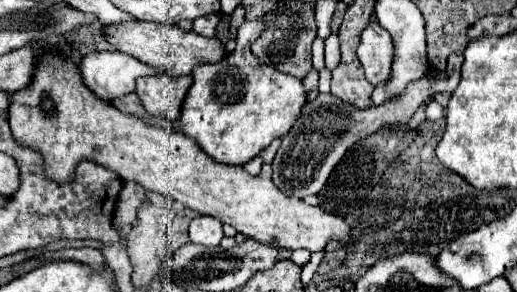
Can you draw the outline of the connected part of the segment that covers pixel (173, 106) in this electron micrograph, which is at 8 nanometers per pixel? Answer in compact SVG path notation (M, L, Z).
M169 74L137 78L137 96L149 114L159 114L169 120L181 116L181 104L191 86L191 76L173 78Z

